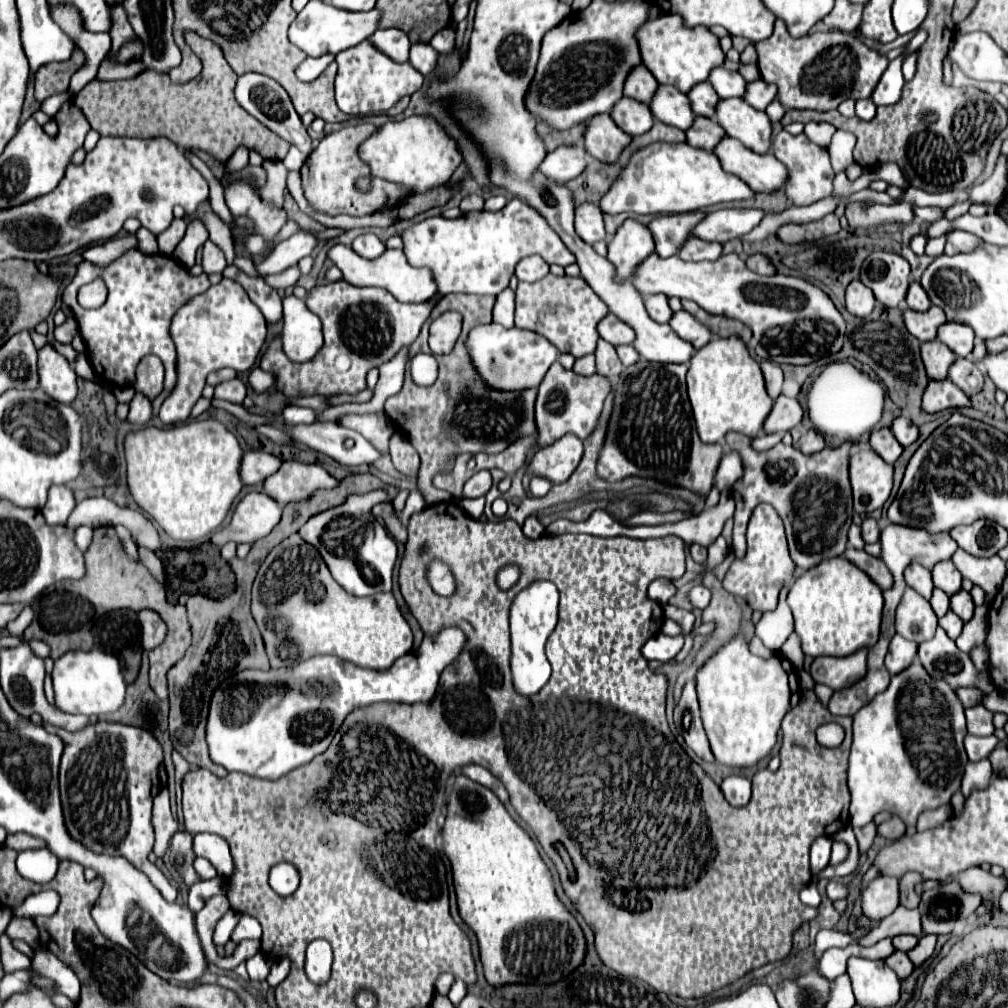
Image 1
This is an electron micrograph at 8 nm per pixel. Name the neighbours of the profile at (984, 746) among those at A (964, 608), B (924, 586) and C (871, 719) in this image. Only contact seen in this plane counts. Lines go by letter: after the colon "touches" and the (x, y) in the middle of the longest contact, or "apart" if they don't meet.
A: apart
B: apart
C: touches (965, 748)

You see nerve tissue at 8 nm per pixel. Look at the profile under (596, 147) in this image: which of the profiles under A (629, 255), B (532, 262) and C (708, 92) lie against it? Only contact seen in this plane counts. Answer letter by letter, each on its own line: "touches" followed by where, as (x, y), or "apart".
A: apart
B: apart
C: apart

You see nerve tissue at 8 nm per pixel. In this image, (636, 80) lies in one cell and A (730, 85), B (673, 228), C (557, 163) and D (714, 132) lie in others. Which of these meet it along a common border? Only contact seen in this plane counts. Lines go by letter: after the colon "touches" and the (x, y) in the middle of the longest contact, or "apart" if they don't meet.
A: apart
B: apart
C: apart
D: apart

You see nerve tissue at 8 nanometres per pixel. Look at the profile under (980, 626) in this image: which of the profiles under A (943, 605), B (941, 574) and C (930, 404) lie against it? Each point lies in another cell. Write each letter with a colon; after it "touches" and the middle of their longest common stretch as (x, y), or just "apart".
A: apart
B: apart
C: apart

